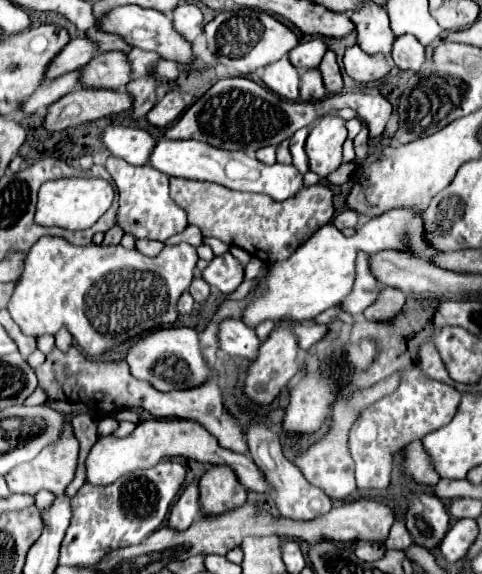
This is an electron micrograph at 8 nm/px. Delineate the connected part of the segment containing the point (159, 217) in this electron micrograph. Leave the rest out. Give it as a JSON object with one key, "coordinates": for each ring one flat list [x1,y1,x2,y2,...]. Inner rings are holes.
{"coordinates":[[108,157,104,165,110,169,110,175,112,175,118,195,120,195,118,225,124,229,124,233,134,235,136,239,166,241,168,237,182,233,188,227,188,215,170,197,168,175,156,171,150,165,136,167,122,159,116,159,116,157]]}

